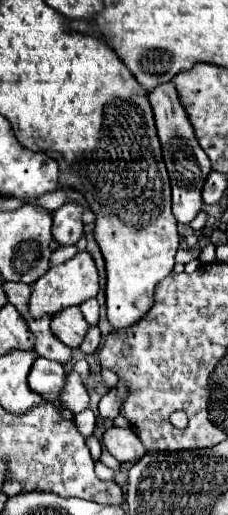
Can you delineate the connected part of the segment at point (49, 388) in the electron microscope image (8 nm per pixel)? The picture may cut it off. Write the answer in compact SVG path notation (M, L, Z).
M37 357L29 371L27 383L29 383L31 391L41 393L41 397L47 403L53 403L61 411L61 417L73 419L73 413L67 407L63 407L63 403L59 401L59 395L63 393L63 387L67 383L67 375L65 375L65 369L61 363Z

